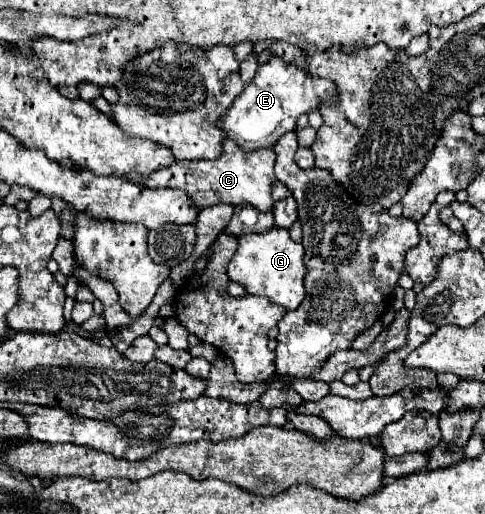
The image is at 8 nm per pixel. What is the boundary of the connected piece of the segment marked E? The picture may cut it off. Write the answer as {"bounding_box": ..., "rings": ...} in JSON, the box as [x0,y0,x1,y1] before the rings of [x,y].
{"bounding_box":[219,56,337,152],"rings":[[[271,56],[265,64],[261,64],[253,76],[253,80],[243,88],[243,94],[235,98],[229,112],[219,120],[219,126],[227,134],[227,138],[235,140],[239,148],[245,152],[253,152],[257,148],[273,148],[273,144],[285,134],[295,130],[295,120],[301,114],[309,114],[319,108],[321,102],[329,102],[337,98],[337,88],[331,80],[311,76],[307,70],[285,62],[277,56]]]}

